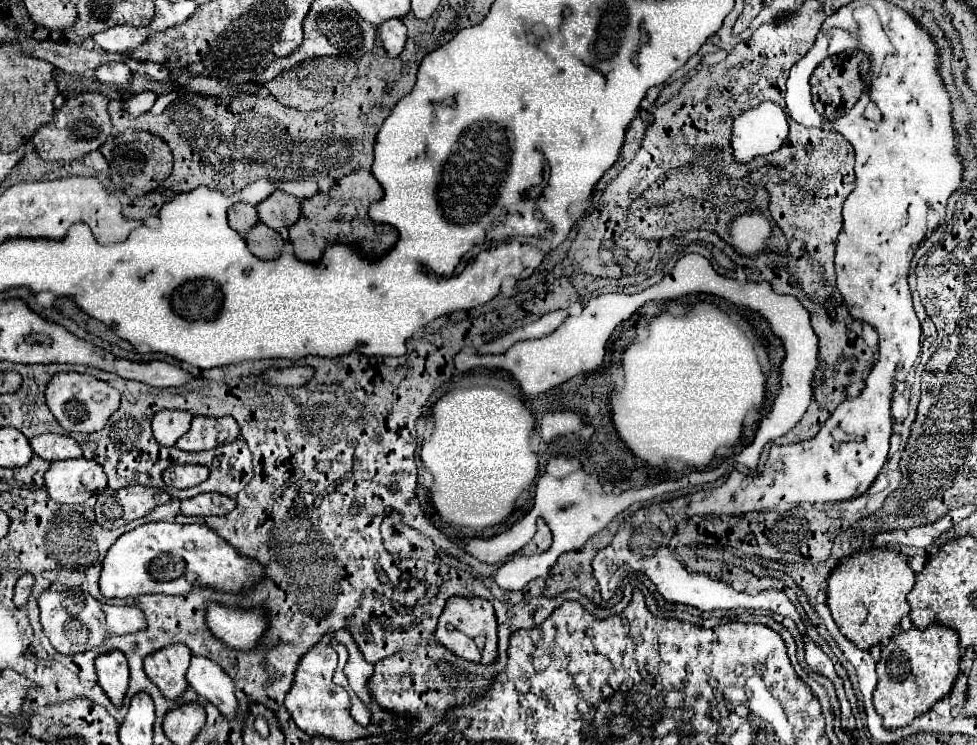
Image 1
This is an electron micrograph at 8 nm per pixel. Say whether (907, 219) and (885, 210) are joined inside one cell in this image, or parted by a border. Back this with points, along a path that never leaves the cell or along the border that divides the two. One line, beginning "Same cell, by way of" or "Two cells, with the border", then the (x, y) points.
Same cell, by way of (896, 216)

